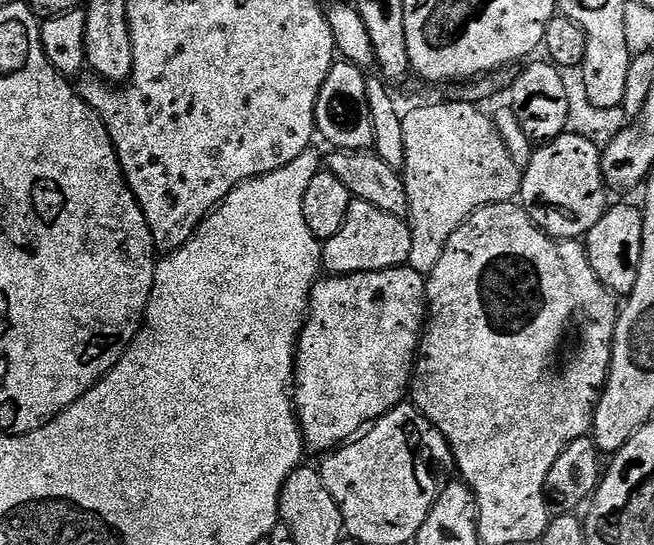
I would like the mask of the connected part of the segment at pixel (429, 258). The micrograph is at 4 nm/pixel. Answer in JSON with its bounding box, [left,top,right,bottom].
[402,99,522,274]

